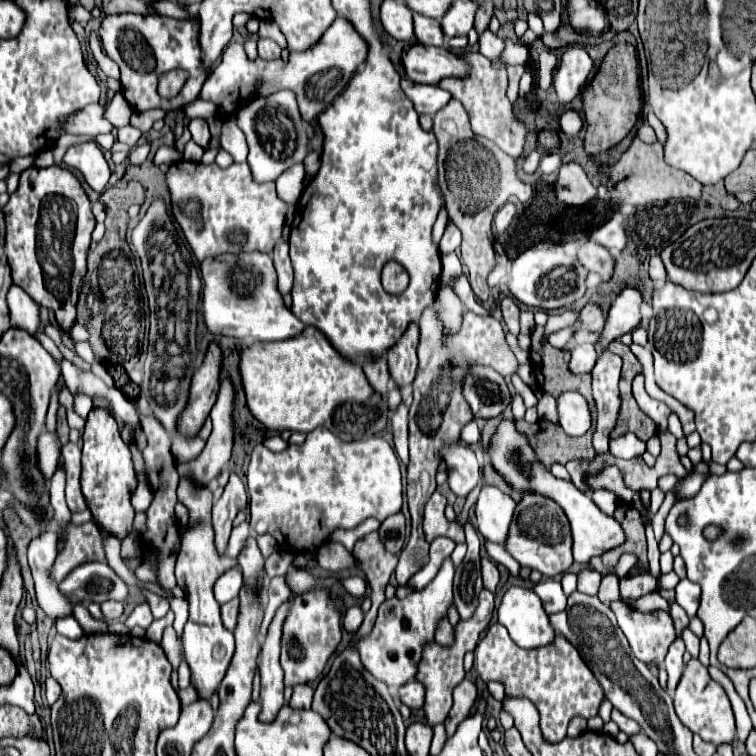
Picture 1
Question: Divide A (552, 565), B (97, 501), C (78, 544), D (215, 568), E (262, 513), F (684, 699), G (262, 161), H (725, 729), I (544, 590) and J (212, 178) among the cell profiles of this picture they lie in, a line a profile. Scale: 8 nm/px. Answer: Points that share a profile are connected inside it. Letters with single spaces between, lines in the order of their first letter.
A
B
C
D
E
F H
G
I
J

